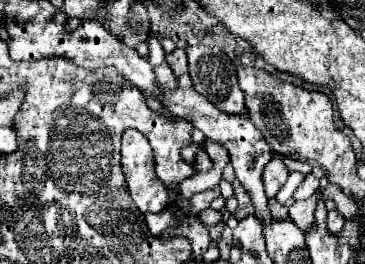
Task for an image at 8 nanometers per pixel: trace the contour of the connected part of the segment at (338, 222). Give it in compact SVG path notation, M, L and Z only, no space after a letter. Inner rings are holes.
M331 210L327 214L327 228L333 234L339 234L345 228L345 218L343 218L343 214L339 210Z

